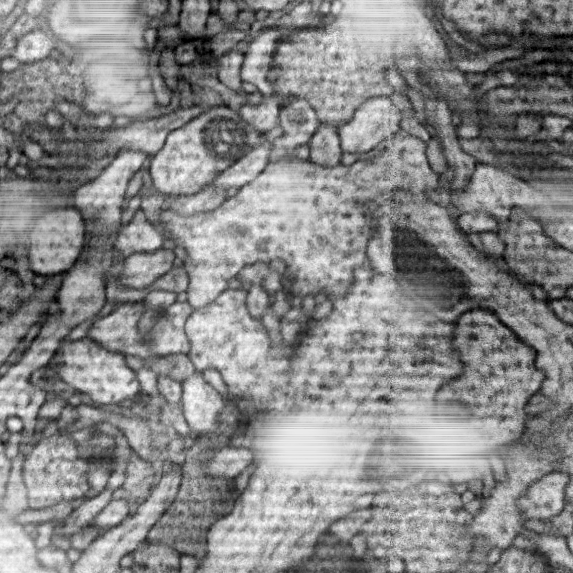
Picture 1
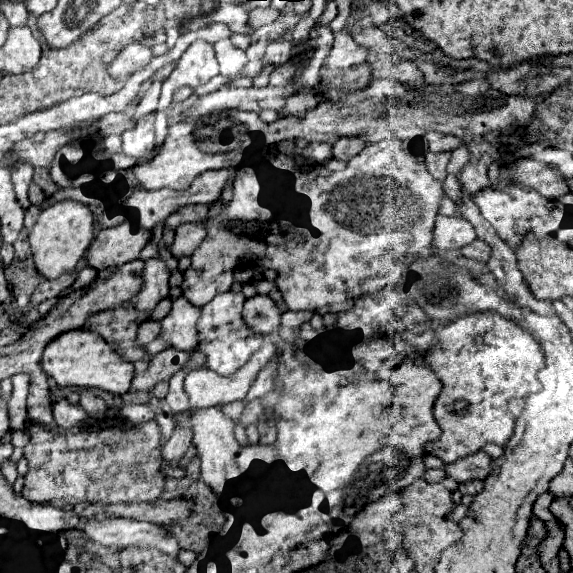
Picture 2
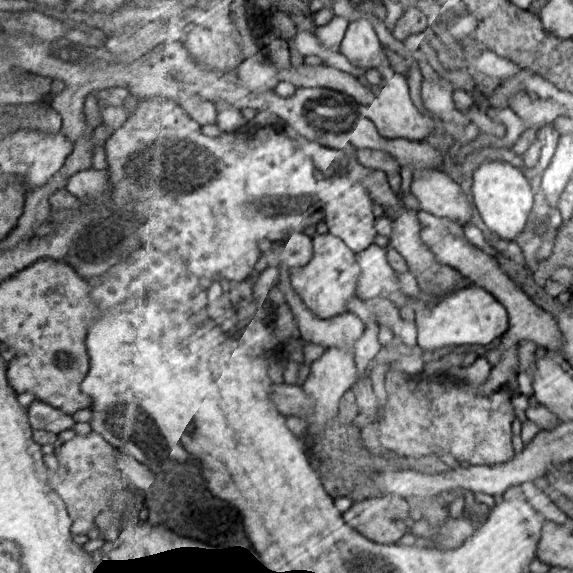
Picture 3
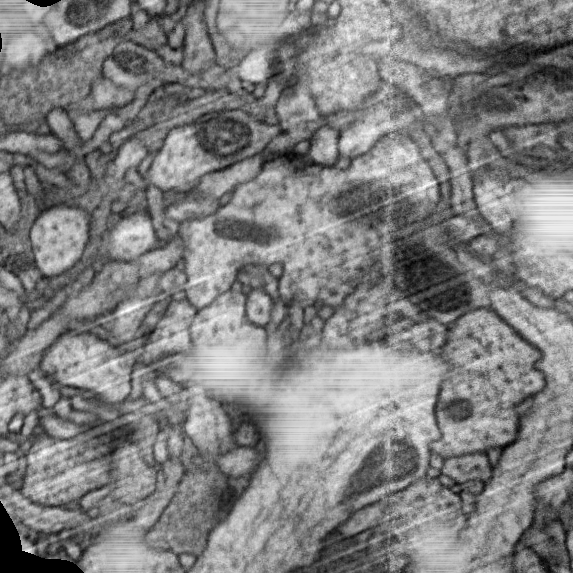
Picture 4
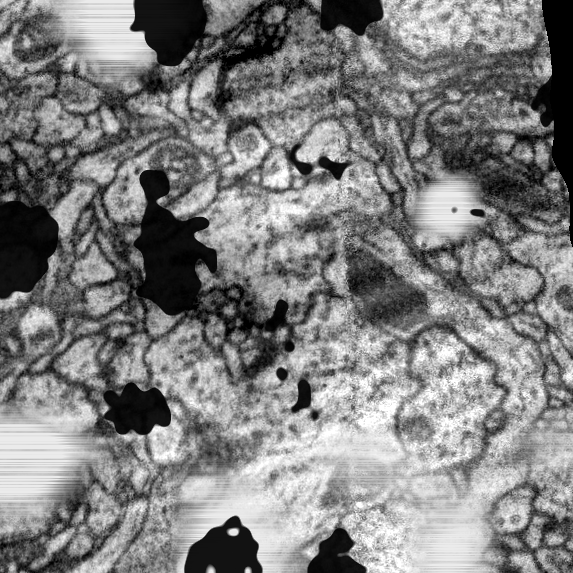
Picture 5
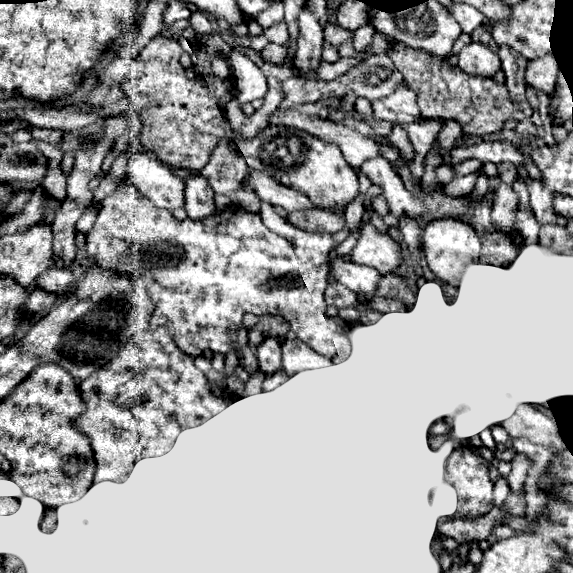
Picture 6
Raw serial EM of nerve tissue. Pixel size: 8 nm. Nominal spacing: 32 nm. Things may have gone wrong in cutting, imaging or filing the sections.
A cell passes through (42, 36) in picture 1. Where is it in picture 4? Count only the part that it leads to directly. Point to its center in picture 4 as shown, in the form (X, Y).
(25, 49)

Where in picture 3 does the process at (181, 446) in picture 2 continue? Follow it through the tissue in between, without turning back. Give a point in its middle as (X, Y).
(366, 400)

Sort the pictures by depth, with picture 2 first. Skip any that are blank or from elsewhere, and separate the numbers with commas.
2, 3, 4, 6, 5, 1

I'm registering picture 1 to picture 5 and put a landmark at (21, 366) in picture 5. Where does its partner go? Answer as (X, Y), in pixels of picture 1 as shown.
(62, 331)

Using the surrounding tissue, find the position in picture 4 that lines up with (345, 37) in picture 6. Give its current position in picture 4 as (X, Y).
(159, 23)

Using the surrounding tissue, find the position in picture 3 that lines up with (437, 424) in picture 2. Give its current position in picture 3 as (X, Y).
(85, 378)

